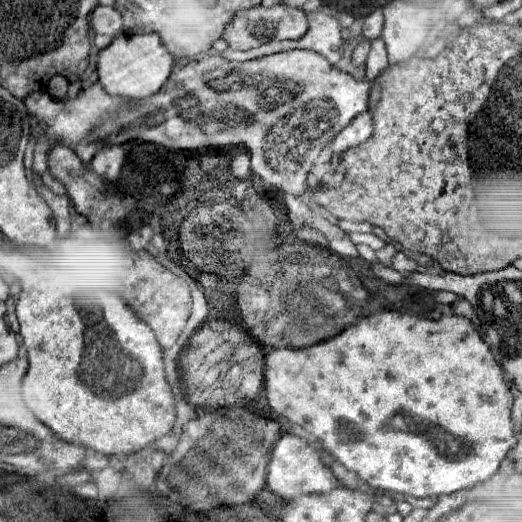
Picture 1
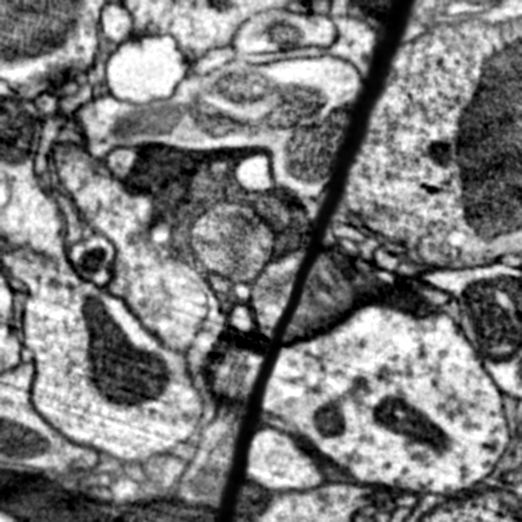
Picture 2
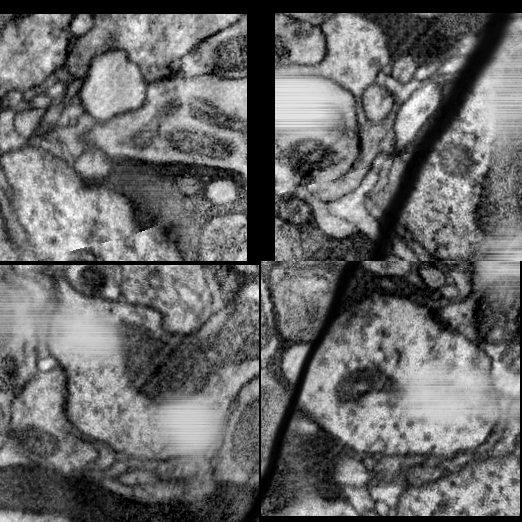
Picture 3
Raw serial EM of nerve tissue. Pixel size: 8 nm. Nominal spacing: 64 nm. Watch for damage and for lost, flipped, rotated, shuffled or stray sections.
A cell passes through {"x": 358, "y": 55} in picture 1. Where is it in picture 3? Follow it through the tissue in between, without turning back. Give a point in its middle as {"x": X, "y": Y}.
{"x": 378, "y": 103}

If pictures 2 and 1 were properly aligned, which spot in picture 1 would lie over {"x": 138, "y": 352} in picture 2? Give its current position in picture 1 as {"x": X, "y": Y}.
{"x": 127, "y": 348}

